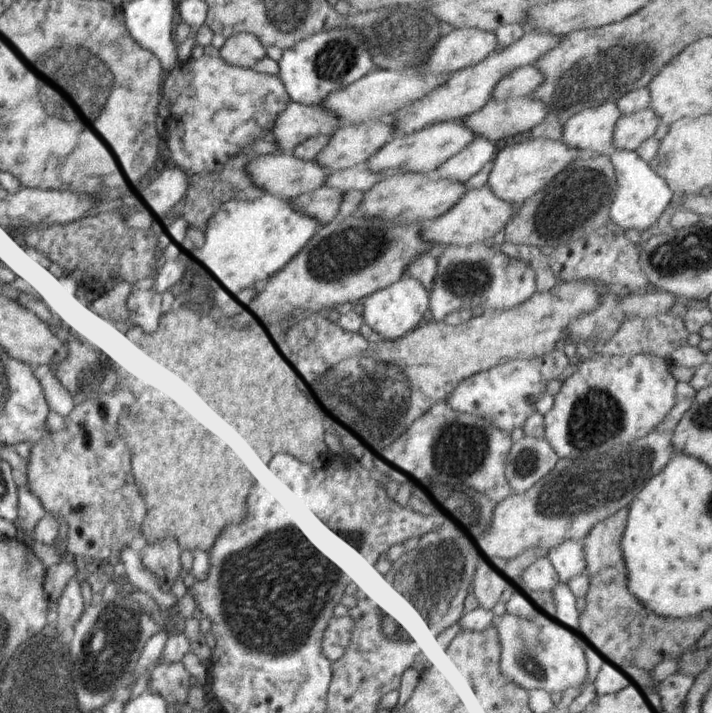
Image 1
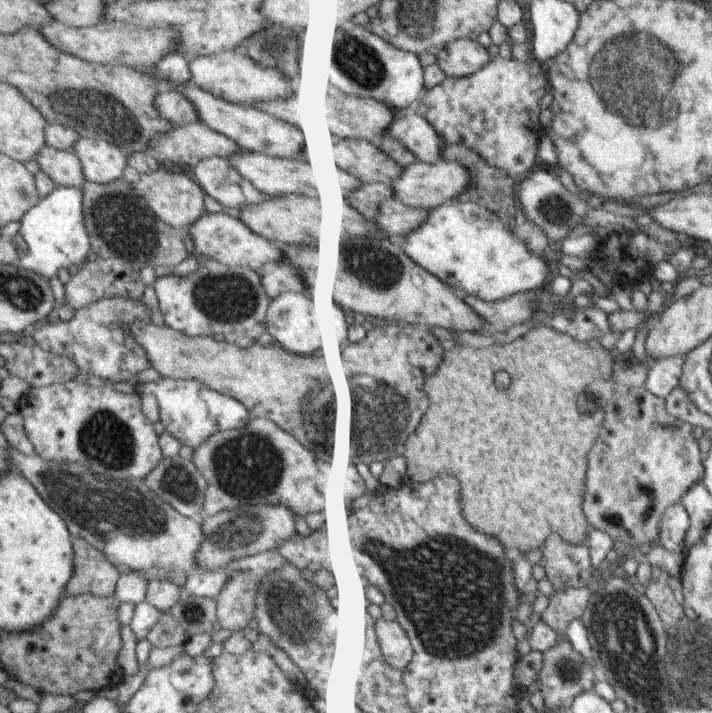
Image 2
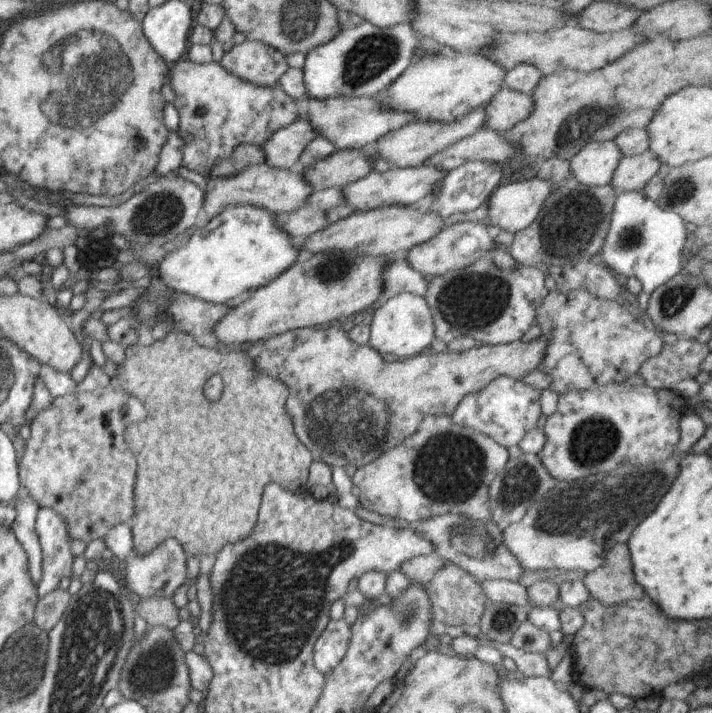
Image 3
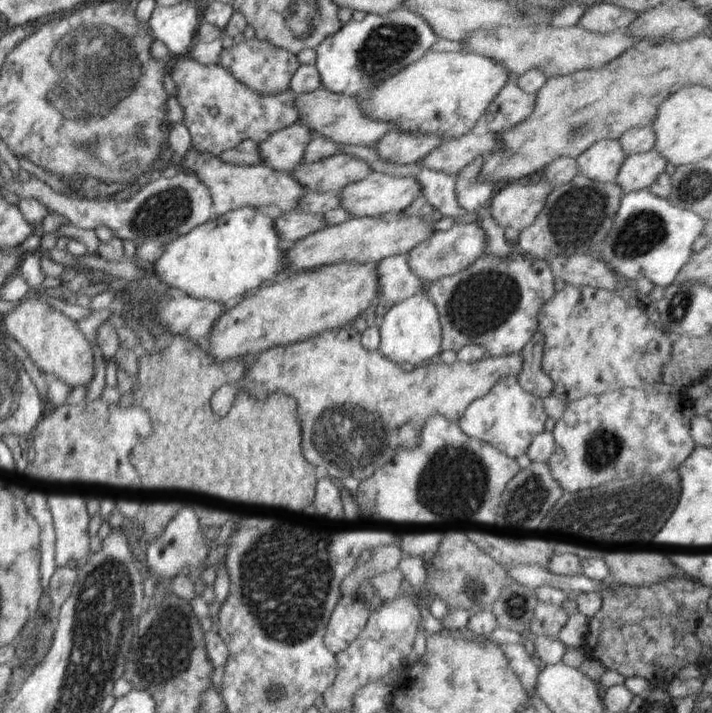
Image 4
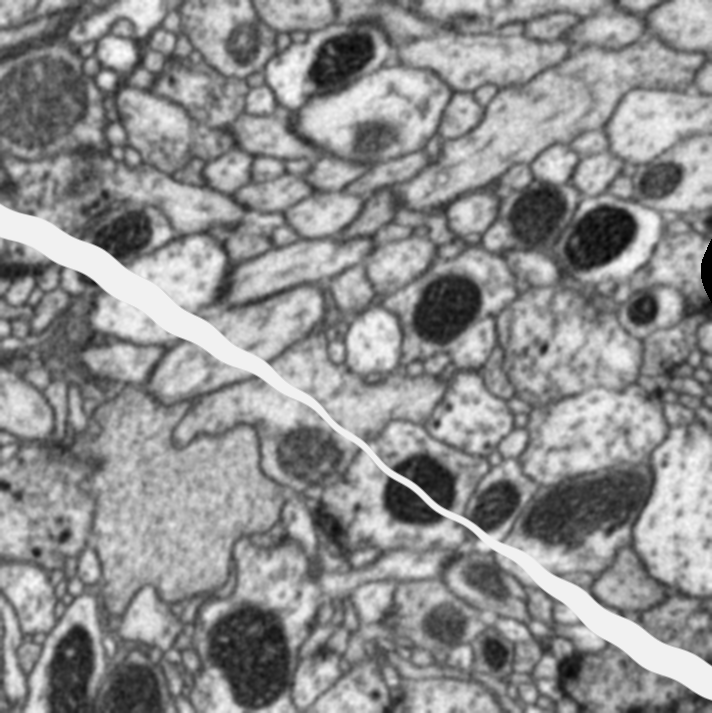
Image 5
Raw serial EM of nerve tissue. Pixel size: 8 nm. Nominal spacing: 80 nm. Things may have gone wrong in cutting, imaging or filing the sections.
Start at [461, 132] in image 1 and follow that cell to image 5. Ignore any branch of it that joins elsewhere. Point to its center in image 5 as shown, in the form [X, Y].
[320, 216]

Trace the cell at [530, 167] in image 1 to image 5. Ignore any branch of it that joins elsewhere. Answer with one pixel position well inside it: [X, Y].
[476, 212]

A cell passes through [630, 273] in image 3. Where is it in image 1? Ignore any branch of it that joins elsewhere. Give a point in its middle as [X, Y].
[641, 197]

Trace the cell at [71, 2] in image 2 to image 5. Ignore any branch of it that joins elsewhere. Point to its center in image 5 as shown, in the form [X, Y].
[552, 27]

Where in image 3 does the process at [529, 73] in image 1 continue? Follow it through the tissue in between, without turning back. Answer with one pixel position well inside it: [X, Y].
[507, 109]

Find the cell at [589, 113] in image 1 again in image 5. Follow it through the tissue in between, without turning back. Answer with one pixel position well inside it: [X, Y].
[556, 165]

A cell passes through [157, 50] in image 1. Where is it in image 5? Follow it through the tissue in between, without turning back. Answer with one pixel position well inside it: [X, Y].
[119, 55]

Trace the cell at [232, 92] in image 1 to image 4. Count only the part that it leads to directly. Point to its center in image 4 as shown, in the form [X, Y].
[220, 112]

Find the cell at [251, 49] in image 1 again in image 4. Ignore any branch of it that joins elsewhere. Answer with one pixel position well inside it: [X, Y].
[265, 70]

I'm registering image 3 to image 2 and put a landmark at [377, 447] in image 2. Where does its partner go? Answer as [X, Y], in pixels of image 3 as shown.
[339, 447]

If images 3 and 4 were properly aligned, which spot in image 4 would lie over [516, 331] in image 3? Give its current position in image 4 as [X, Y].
[527, 330]

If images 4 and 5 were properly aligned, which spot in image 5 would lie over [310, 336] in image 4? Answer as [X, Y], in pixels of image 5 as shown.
[276, 350]

